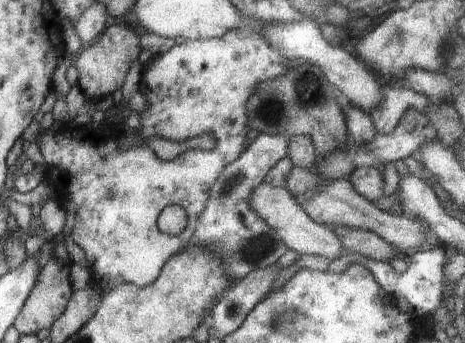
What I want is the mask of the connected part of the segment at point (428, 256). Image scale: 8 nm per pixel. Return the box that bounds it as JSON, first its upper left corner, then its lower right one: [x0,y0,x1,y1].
[362,242,449,314]

